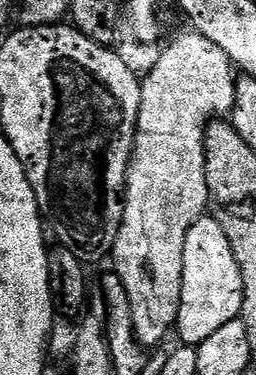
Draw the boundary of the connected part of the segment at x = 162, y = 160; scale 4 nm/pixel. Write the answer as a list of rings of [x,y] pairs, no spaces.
[[[186,32],[156,59],[147,78],[142,78],[141,111],[135,124],[135,150],[131,153],[131,166],[127,168],[121,231],[117,231],[110,255],[110,260],[115,261],[113,272],[125,283],[125,295],[129,295],[133,331],[145,347],[158,346],[158,341],[165,340],[170,333],[172,336],[179,320],[185,235],[189,235],[189,227],[209,209],[203,140],[212,120],[226,118],[235,105],[237,70],[229,55],[225,55],[217,43],[209,43],[205,35]]]

